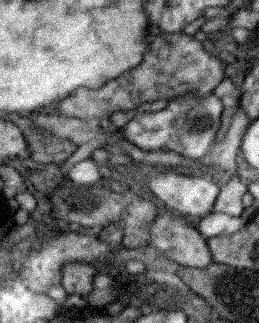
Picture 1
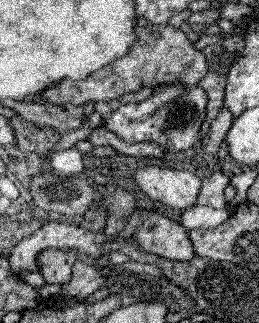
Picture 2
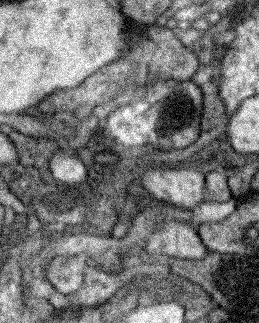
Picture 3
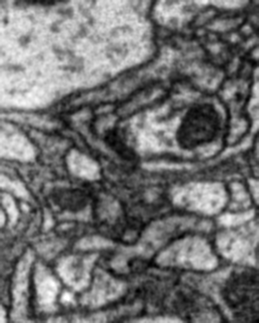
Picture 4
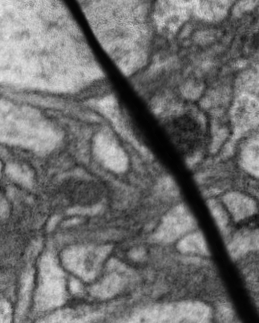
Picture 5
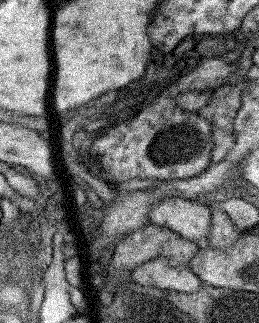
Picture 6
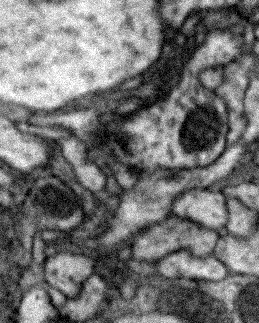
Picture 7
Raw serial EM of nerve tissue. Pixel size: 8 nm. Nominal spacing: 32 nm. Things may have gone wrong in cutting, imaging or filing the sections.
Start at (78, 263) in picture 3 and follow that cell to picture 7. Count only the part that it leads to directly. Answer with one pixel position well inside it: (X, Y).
(64, 271)

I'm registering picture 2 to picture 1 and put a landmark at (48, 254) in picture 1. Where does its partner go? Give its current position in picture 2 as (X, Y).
(29, 243)

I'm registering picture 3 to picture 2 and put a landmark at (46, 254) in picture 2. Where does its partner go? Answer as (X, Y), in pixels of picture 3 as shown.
(57, 265)

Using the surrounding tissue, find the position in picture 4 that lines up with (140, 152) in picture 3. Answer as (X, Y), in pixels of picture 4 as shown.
(161, 159)

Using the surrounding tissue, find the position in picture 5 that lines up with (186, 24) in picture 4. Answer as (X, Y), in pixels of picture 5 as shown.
(175, 34)

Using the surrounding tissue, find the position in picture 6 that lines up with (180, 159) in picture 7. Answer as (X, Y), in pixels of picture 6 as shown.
(152, 172)

